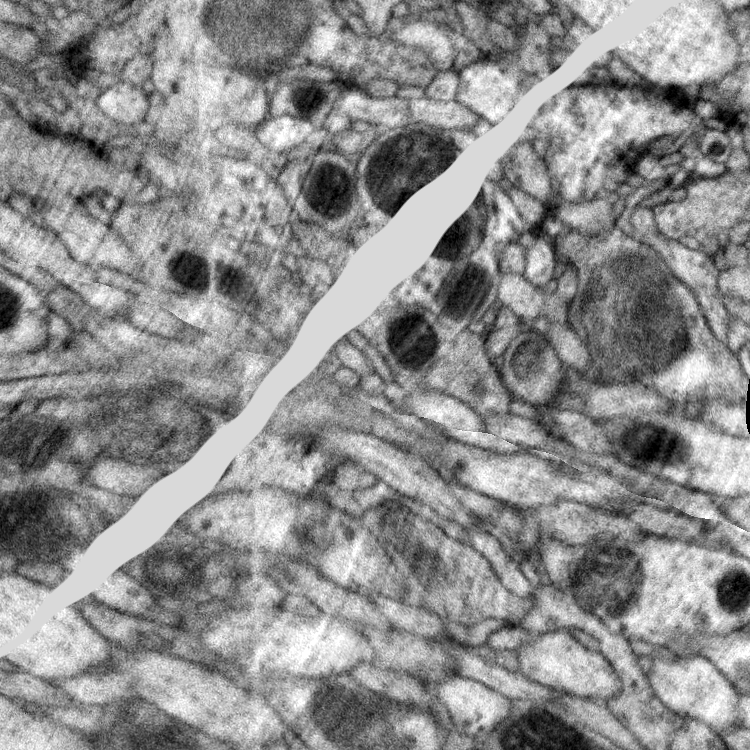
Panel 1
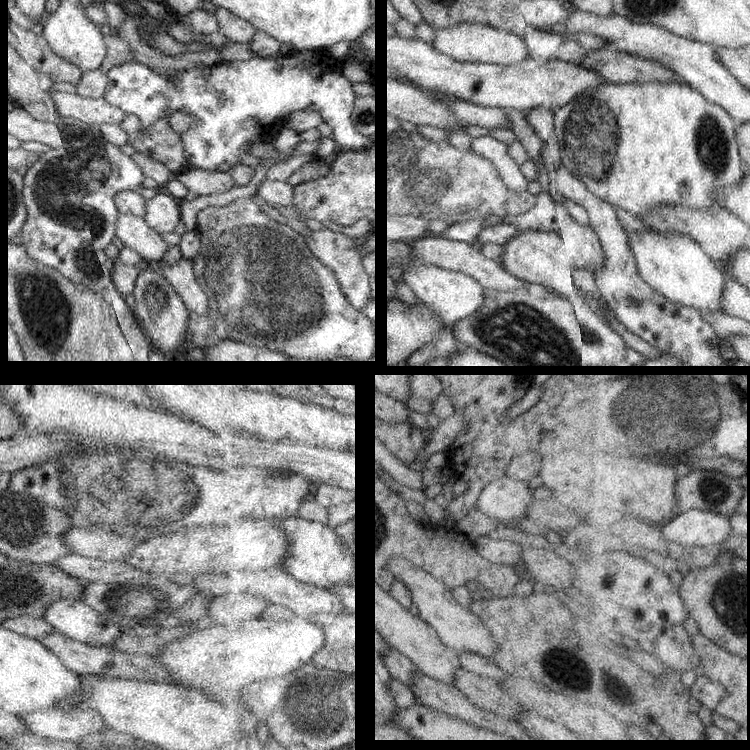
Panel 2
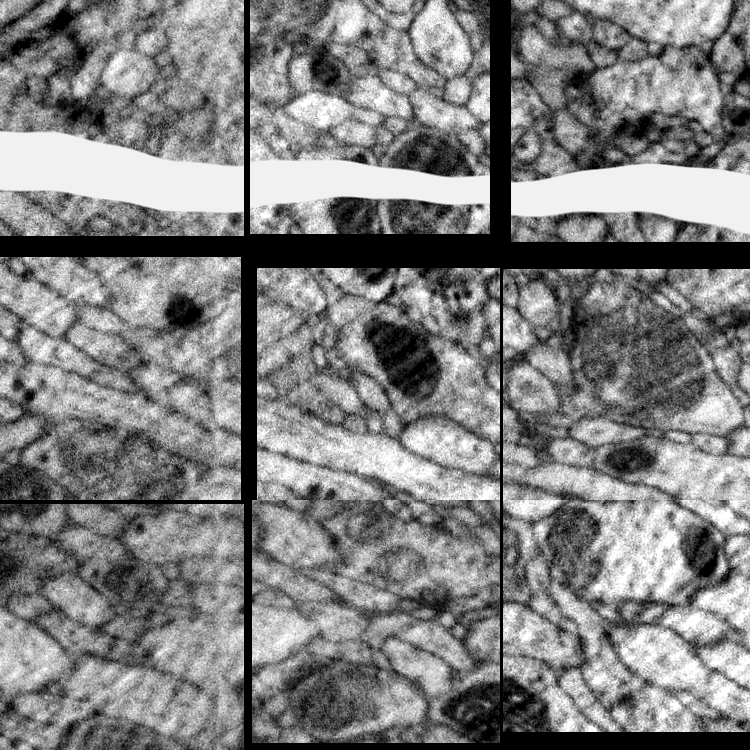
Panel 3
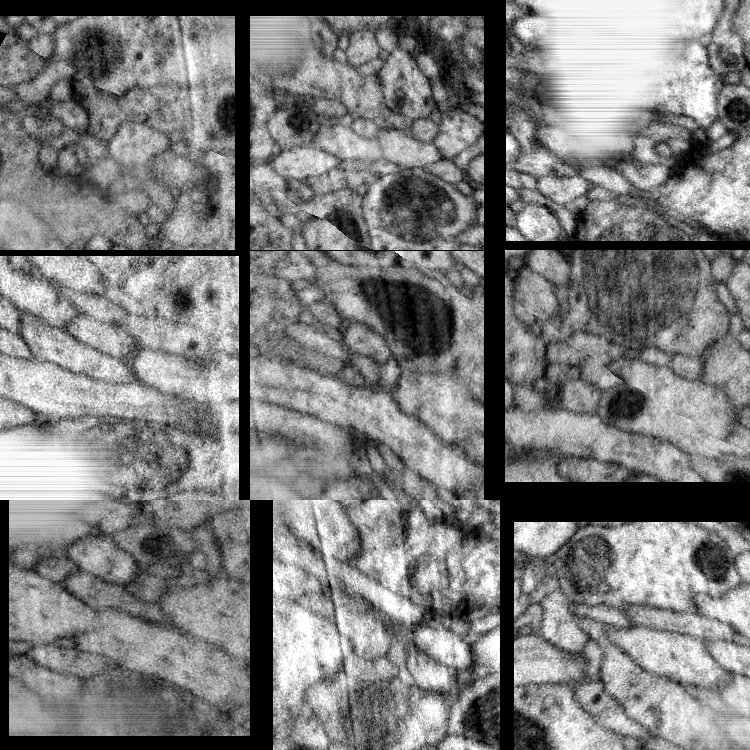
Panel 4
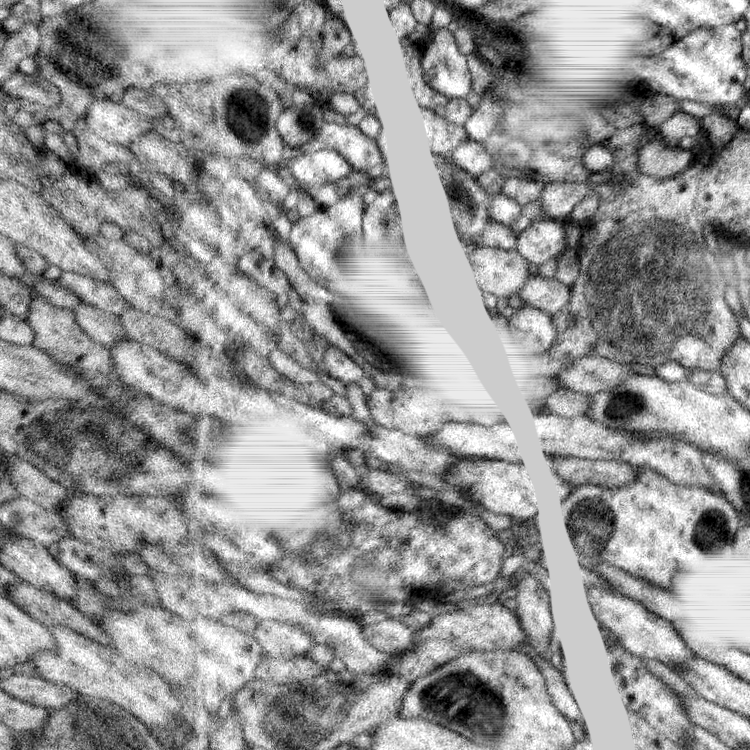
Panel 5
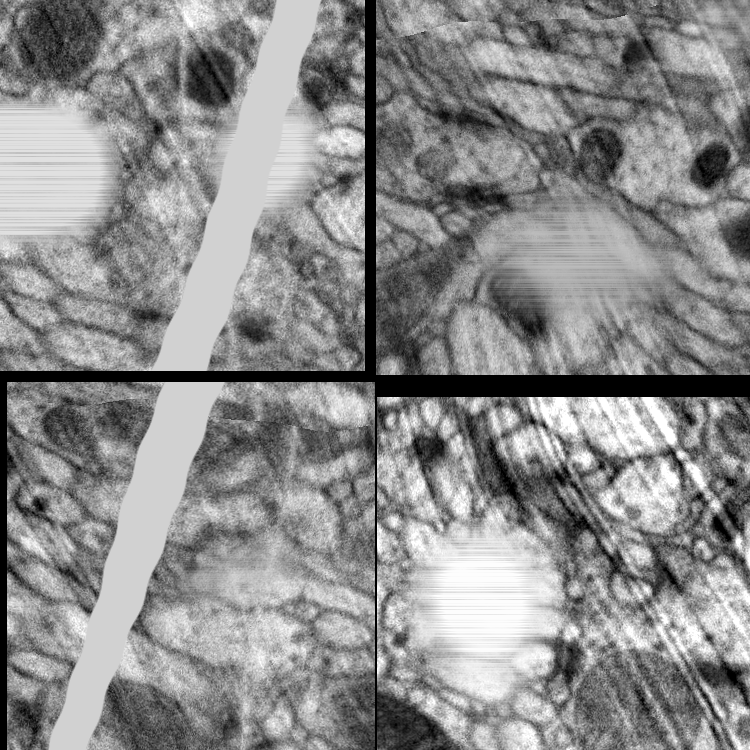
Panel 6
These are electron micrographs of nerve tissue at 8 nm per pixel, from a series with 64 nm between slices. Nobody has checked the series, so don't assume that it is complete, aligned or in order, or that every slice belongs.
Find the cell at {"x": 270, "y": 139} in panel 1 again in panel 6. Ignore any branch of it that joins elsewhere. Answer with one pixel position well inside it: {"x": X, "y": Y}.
{"x": 348, "y": 142}

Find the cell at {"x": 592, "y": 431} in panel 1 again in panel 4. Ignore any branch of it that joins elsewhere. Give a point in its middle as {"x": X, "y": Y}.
{"x": 581, "y": 397}

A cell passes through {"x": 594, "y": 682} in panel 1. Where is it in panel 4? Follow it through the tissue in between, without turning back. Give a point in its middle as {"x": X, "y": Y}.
{"x": 523, "y": 660}

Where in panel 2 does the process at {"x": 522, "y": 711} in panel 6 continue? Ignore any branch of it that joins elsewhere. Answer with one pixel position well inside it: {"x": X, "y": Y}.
{"x": 182, "y": 276}

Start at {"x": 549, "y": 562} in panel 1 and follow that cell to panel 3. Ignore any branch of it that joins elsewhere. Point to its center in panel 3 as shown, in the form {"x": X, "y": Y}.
{"x": 537, "y": 570}

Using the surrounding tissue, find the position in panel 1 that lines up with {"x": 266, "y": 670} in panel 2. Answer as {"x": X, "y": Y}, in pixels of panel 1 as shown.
{"x": 292, "y": 669}

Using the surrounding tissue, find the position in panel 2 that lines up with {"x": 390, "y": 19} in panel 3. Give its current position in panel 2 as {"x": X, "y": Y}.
{"x": 23, "y": 19}

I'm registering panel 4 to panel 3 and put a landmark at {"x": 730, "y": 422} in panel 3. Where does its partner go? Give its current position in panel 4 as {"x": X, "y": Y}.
{"x": 717, "y": 339}

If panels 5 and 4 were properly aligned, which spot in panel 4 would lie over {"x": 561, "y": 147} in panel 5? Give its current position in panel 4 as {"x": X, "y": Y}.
{"x": 542, "y": 147}

